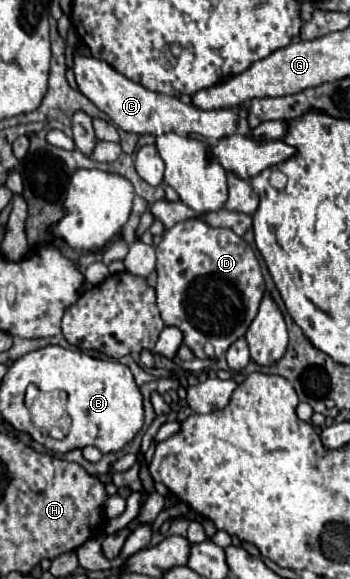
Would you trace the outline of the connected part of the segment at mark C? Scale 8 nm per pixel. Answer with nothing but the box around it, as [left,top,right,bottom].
[74,53,238,139]

